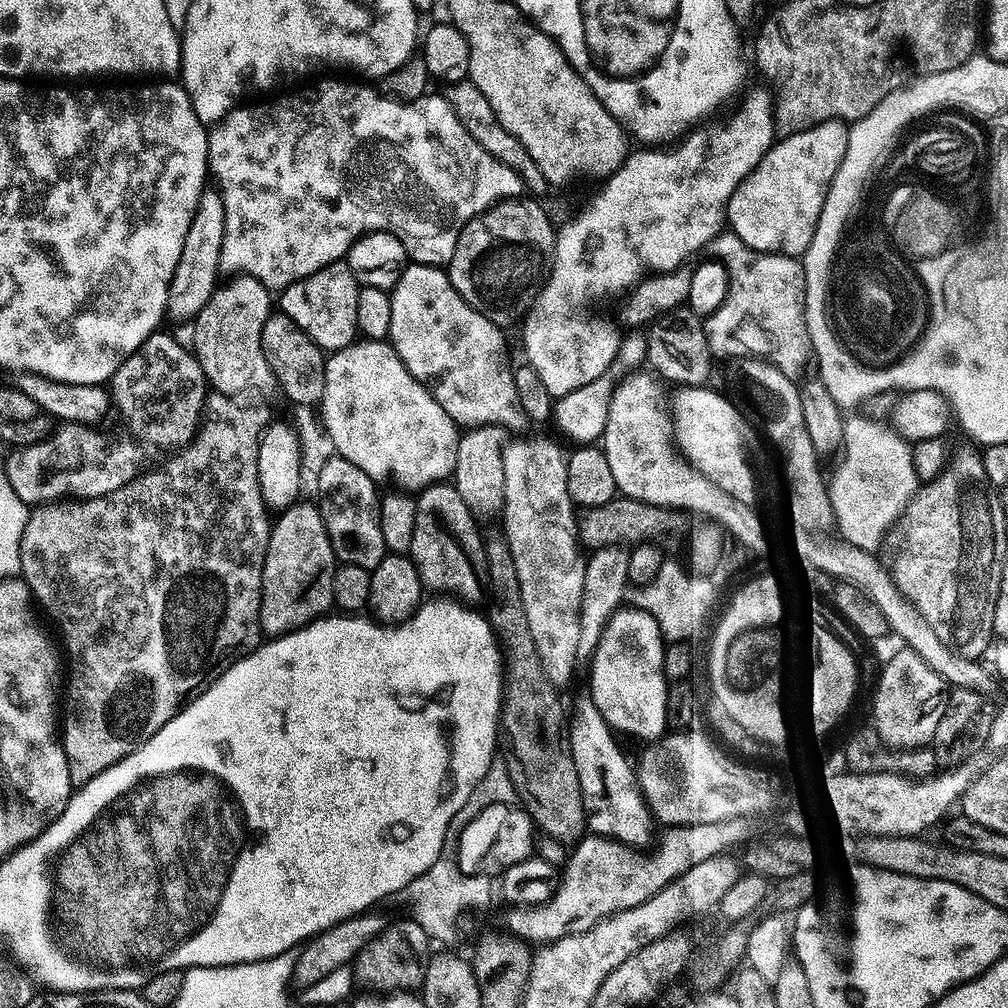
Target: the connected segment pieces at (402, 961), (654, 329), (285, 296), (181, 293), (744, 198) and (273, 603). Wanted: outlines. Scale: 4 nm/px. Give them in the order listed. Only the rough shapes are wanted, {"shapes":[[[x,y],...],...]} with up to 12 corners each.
{"shapes":[[[414,918],[387,923],[357,954],[373,992],[424,983],[430,937]],[[687,306],[647,325],[647,367],[700,386],[714,357],[704,320]],[[337,262],[294,282],[279,311],[331,354],[357,339],[361,285]],[[206,190],[186,230],[167,315],[191,321],[218,287],[226,206]],[[849,125],[777,139],[726,224],[755,252],[803,257]],[[315,503],[275,517],[260,591],[268,638],[333,607],[338,567]]]}

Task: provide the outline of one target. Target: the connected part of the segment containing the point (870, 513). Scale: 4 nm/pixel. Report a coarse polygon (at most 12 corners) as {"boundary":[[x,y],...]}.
{"boundary":[[844,421],[828,493],[843,539],[876,552],[922,481],[891,423]]}

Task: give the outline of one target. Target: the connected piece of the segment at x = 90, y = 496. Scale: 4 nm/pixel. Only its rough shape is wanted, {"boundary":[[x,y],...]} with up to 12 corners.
{"boundary":[[164,330],[110,381],[120,429],[64,422],[9,451],[29,506],[131,483],[202,423],[196,353]]}

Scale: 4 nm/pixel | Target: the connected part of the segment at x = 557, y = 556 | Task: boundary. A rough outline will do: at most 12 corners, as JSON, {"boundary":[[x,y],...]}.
{"boundary":[[565,449],[501,452],[504,537],[530,638],[572,676],[584,593]]}

